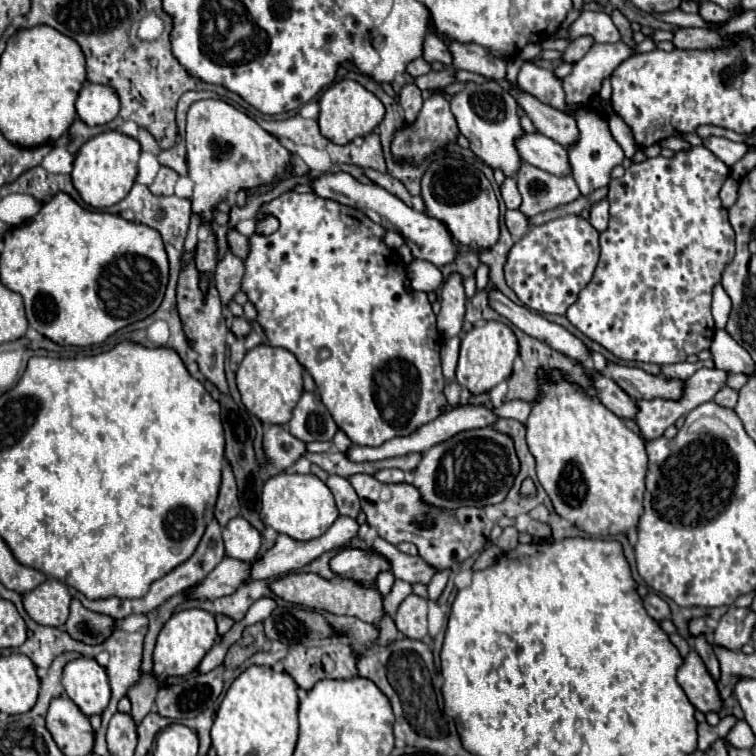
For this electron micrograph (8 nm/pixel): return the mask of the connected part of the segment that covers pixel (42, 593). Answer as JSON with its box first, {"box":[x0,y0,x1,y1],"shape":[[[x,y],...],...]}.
{"box":[23,578,71,628],"shape":[[[49,578],[35,590],[23,594],[23,606],[27,614],[43,626],[65,628],[65,618],[69,618],[71,594],[65,584]]]}

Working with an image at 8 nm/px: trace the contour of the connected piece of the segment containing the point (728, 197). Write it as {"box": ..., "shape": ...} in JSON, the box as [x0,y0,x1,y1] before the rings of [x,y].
{"box":[719,178,737,208],"shape":[[[727,178],[725,184],[723,184],[723,188],[721,188],[721,192],[719,192],[719,196],[721,196],[721,202],[723,202],[725,208],[733,206],[735,200],[737,200],[737,180]]]}

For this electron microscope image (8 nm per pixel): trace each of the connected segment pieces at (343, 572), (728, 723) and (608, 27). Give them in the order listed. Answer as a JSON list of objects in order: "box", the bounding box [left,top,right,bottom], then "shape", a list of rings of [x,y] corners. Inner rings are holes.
[{"box":[331,548,391,586],"shape":[[[347,548],[331,560],[331,570],[337,576],[357,580],[365,586],[375,586],[375,576],[389,568],[391,568],[389,562],[385,562],[383,558],[379,558],[377,554],[373,554],[369,550],[361,552],[361,550]]]},{"box":[697,716,735,750],"shape":[[[727,716],[723,718],[717,726],[709,726],[707,722],[698,723],[697,733],[697,749],[698,750],[707,750],[717,738],[725,738],[729,728],[735,724],[735,718],[733,716]]]},{"box":[571,12,619,42],"shape":[[[581,12],[577,22],[571,26],[571,38],[579,38],[583,34],[593,34],[597,42],[619,42],[619,32],[611,16],[605,12]]]}]

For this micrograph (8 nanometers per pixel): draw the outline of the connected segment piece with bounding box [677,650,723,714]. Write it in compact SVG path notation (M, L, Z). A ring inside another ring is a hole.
M695 650L689 652L683 666L679 668L677 682L685 690L691 704L703 714L719 712L723 708L723 698L717 690L717 682L713 680L709 670L705 668L705 662Z

